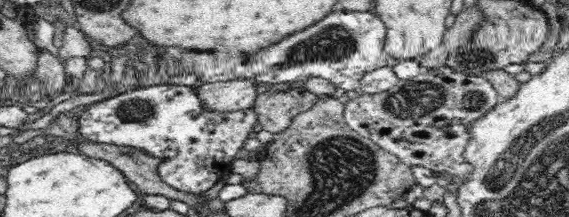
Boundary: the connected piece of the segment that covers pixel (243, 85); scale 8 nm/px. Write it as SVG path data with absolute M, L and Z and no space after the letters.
M239 77L197 84L208 108L235 110L256 106L261 86L255 77Z

